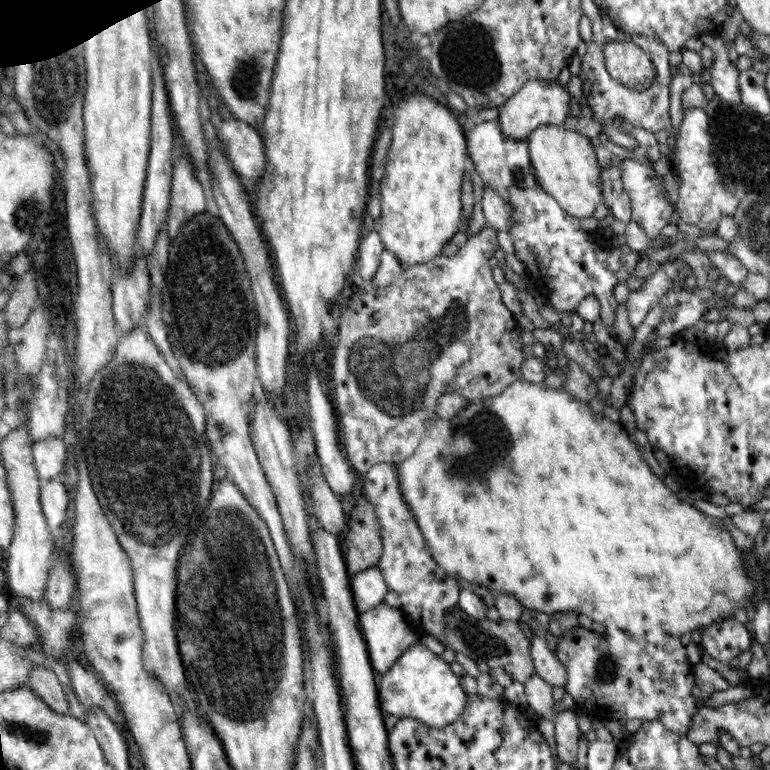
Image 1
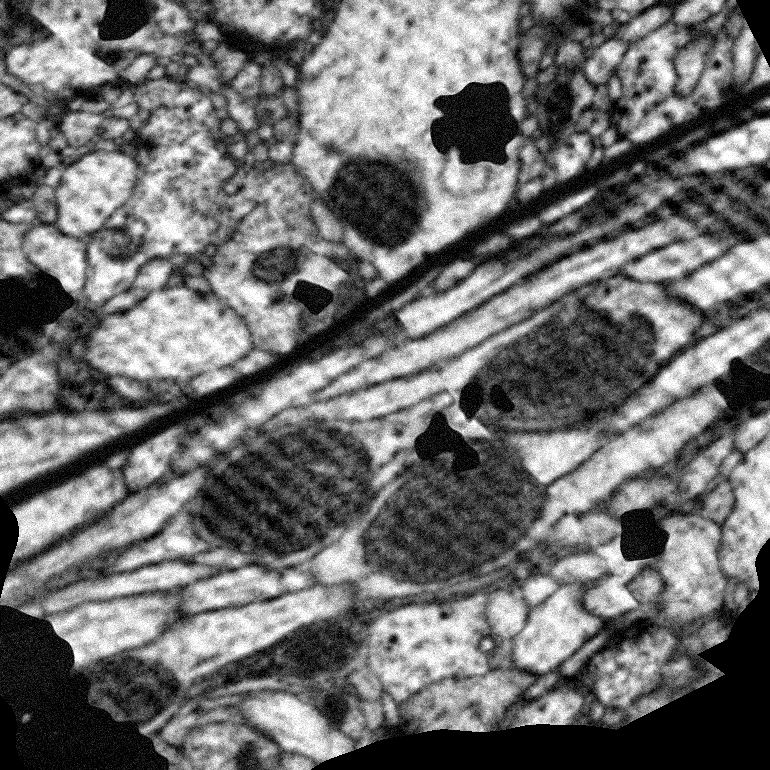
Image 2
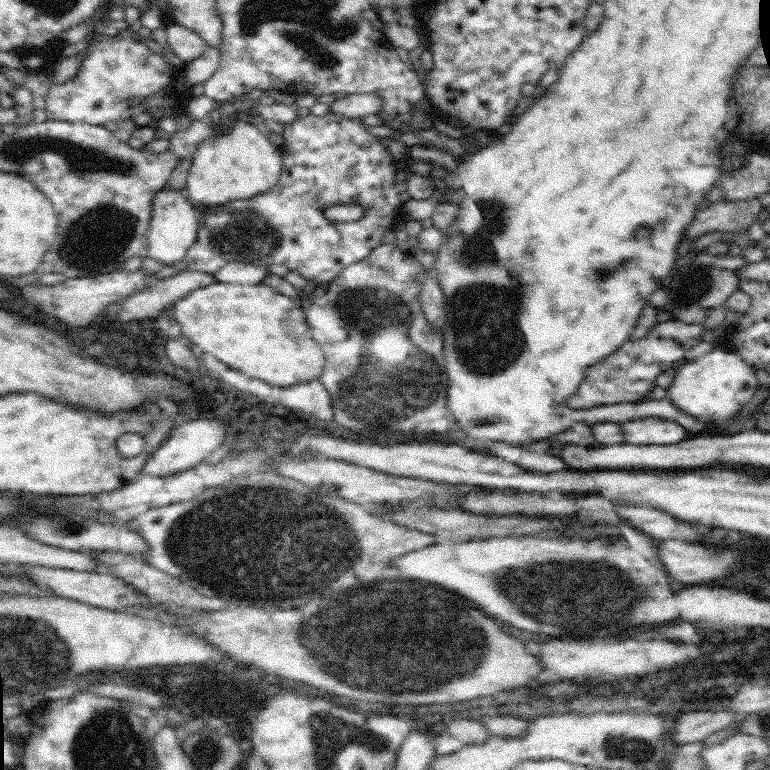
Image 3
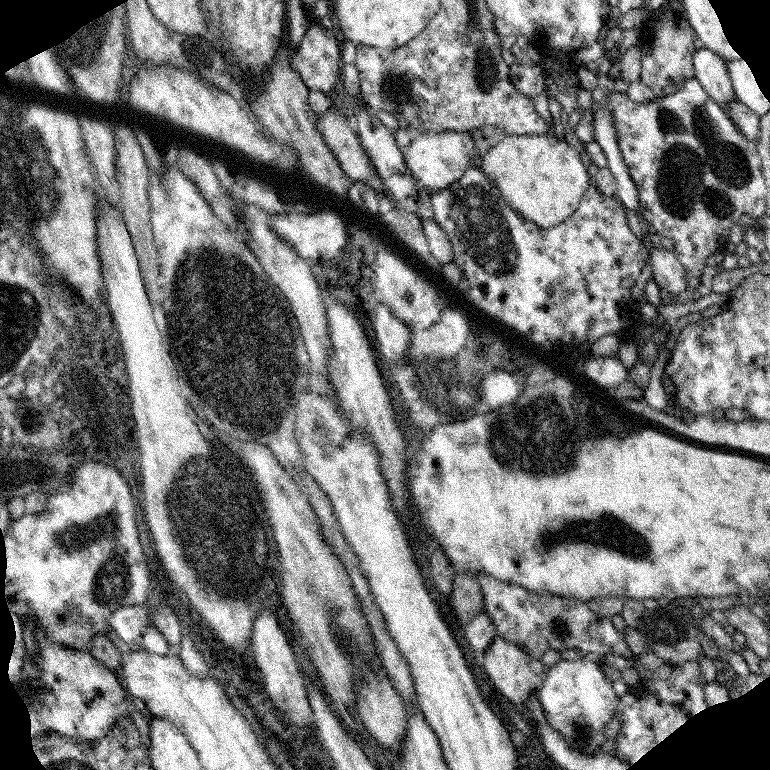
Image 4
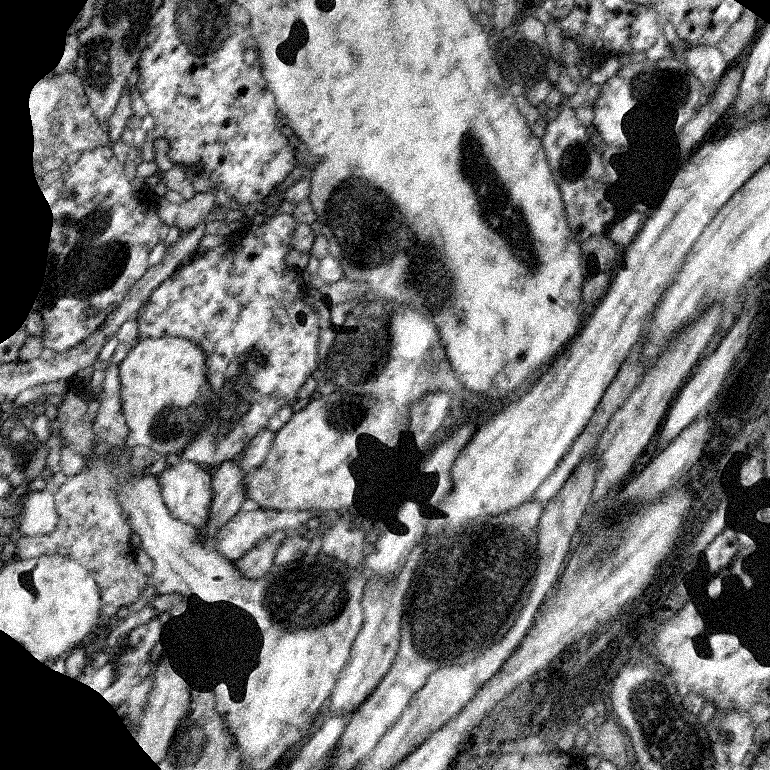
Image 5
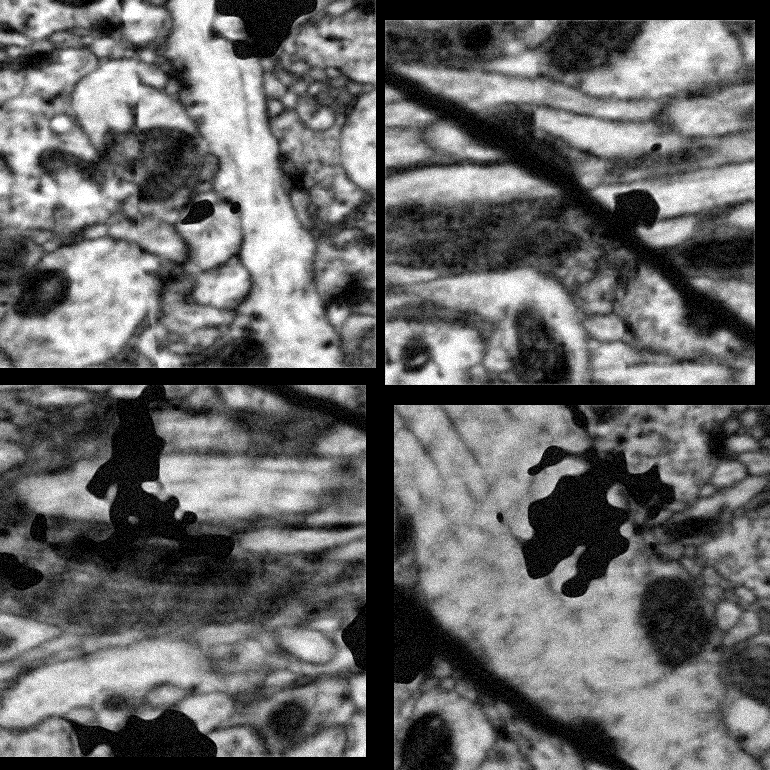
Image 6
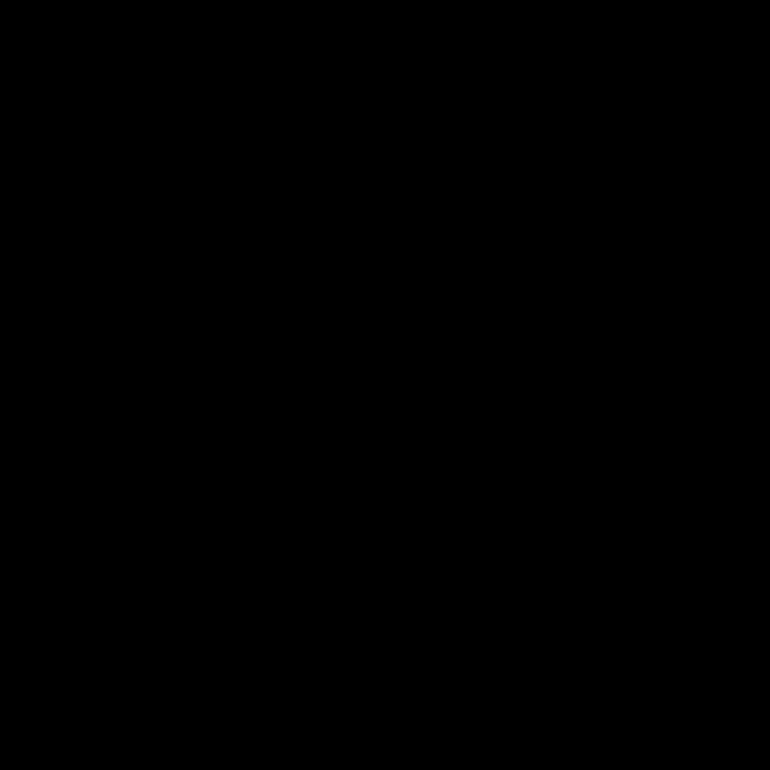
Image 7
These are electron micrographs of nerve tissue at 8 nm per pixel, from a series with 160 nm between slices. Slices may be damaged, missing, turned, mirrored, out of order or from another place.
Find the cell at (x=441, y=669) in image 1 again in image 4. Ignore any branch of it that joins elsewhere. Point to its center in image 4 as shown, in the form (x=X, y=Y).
(x=578, y=701)

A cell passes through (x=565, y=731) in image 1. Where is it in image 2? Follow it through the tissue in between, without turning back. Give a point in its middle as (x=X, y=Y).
(x=633, y=30)

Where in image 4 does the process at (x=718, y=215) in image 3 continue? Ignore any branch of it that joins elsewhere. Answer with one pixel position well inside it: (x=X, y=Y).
(x=757, y=635)

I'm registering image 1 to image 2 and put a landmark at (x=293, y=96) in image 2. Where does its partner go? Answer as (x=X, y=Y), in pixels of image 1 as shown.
(x=590, y=406)

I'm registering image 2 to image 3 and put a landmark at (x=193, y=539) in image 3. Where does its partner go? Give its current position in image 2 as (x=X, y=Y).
(x=220, y=513)

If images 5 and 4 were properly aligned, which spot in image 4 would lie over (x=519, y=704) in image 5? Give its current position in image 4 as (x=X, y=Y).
(x=121, y=356)

